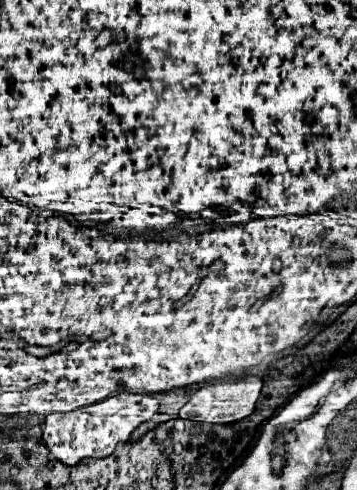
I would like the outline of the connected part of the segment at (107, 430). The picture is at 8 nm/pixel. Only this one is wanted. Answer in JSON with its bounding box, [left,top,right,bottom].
[44,393,158,465]

